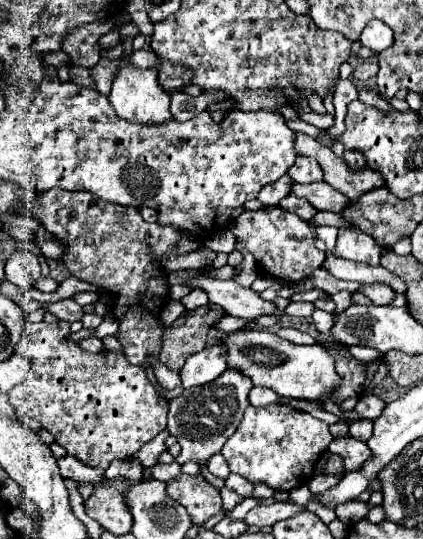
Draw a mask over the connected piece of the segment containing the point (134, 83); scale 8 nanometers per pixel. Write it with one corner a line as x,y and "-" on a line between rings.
126,37
123,43
122,67
118,71
118,77
112,83
110,91
110,105
114,107
116,115
120,119
126,119
130,123
138,125
160,125
172,119
170,113
170,95
162,91
162,87
156,83
156,71
154,69
136,69
128,63
128,57
133,52
133,37

